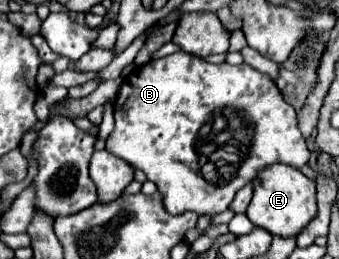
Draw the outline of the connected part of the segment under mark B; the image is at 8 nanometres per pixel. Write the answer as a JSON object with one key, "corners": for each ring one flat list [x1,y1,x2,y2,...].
{"corners":[[182,51,164,59,152,59,134,69,120,85,114,103,114,119,116,127,106,141,106,149,144,171,144,175,156,183,164,209,174,215,194,211,198,215,214,217,230,207,238,189,256,179,258,171,274,163,300,169,310,159,310,151,298,129,294,107,284,101,276,83,266,73,260,73,246,63,212,65]]}

